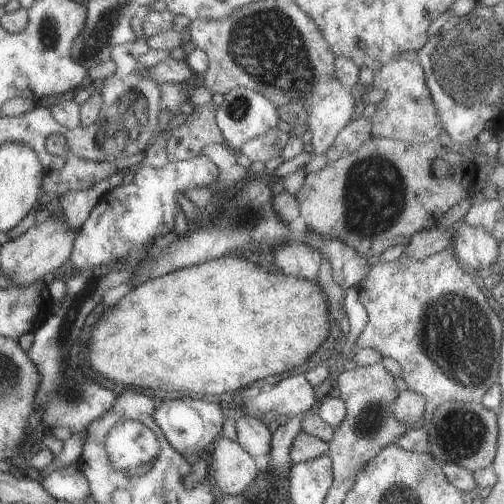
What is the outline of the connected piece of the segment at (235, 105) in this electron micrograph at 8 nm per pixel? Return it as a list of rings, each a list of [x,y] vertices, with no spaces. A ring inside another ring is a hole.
[[[235,87],[222,94],[223,101],[216,108],[214,120],[219,127],[219,132],[223,137],[224,145],[230,151],[236,151],[245,144],[247,140],[253,140],[261,134],[275,127],[280,119],[278,110],[272,102],[267,100],[261,93],[253,92],[247,87]]]

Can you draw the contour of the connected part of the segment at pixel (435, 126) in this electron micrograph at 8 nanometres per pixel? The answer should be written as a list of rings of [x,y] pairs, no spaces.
[[[403,56],[388,60],[373,73],[370,84],[373,90],[385,92],[385,98],[375,103],[377,109],[369,118],[371,137],[392,138],[413,144],[436,140],[443,128],[429,98],[420,64],[409,61]]]

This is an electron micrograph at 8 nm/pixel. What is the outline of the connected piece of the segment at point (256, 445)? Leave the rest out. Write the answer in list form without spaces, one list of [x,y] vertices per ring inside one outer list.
[[[240,415],[235,420],[235,442],[252,457],[263,456],[269,452],[271,434],[259,418]]]

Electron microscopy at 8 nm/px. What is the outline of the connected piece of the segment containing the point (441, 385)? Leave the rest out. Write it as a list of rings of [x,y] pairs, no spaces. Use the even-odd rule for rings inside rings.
[[[449,248],[421,260],[411,260],[402,254],[395,260],[378,262],[370,267],[357,291],[358,300],[367,312],[367,322],[357,336],[352,351],[374,348],[382,357],[396,360],[407,390],[421,394],[426,400],[422,416],[425,423],[441,402],[479,403],[475,400],[479,400],[497,380],[497,348],[501,338],[499,316],[491,310],[493,305],[487,302],[479,286],[475,285],[472,273],[455,260]]]

